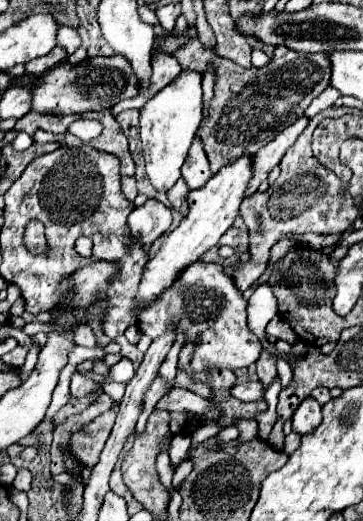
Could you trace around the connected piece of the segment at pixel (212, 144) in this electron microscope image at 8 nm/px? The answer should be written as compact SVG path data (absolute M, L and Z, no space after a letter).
M277 45L271 61L259 69L243 69L221 57L215 65L219 65L215 101L209 111L203 109L203 123L197 131L197 135L203 137L213 173L243 153L257 153L285 127L293 125L309 103L331 85L331 59L327 53L301 53L285 45Z

